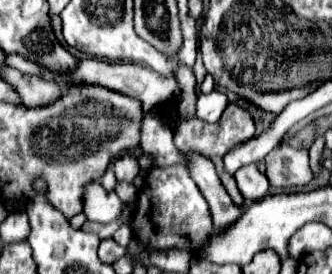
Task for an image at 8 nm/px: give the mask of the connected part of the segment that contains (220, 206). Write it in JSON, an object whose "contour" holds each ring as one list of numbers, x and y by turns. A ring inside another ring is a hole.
{"contour":[[184,153,184,165,188,167,194,183,198,185,198,189,202,191,204,199,210,205,212,211,212,219,214,219,214,227,220,231,224,227,228,227,232,221,236,221,244,209,236,207,232,203,232,199,228,197,224,185,220,183,220,177,214,169,214,163,208,161,208,157,200,155,200,153]]}

